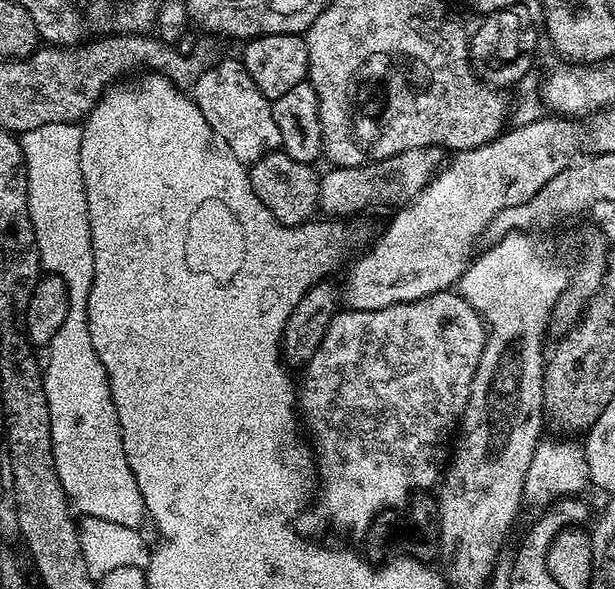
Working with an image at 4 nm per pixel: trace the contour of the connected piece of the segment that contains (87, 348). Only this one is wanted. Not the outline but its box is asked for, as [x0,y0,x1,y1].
[19,123,146,528]

